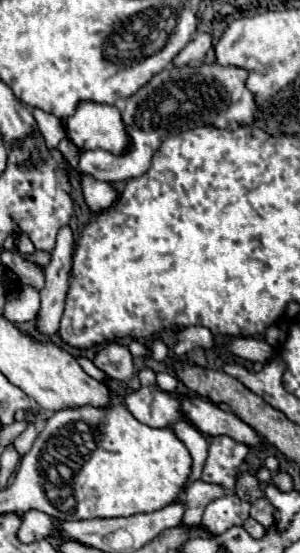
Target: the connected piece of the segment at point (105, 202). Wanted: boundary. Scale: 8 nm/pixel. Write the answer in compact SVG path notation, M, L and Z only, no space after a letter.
M79 175L81 179L81 191L83 191L83 199L85 205L89 207L89 211L93 213L101 213L107 211L115 199L117 199L117 189L113 187L113 183L109 181L99 181L93 179L91 175Z

